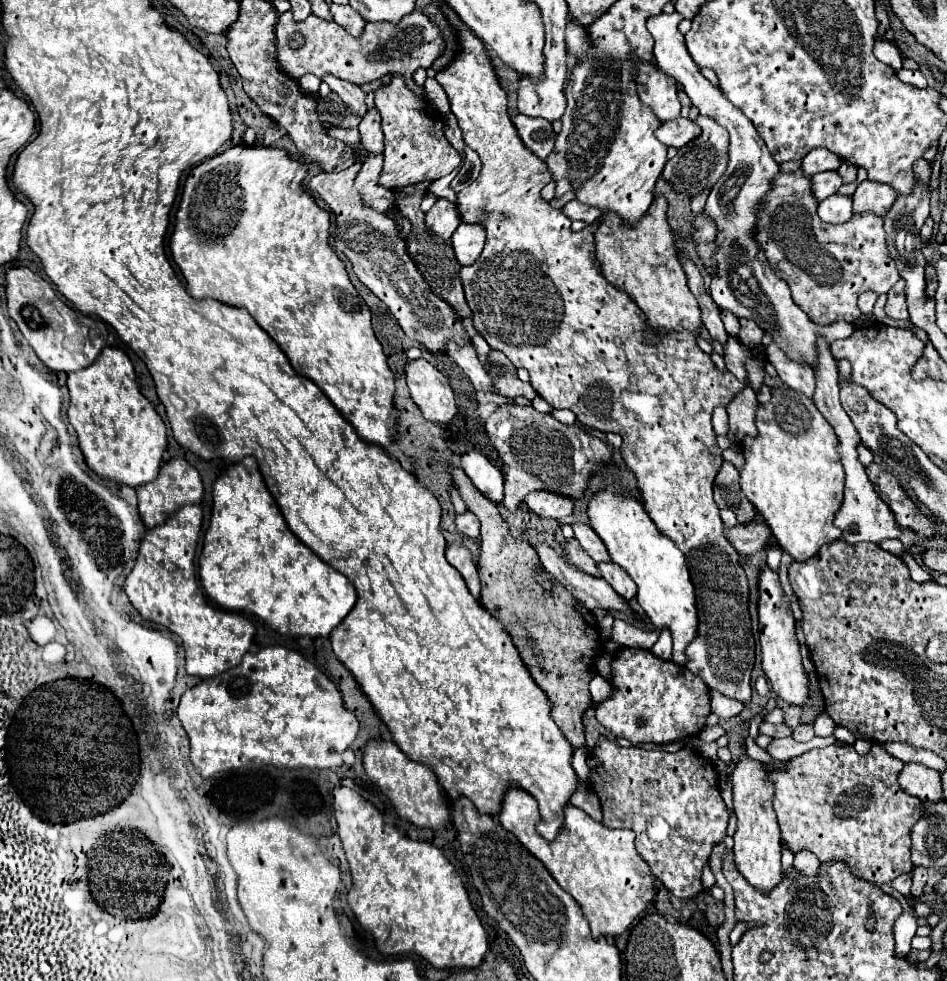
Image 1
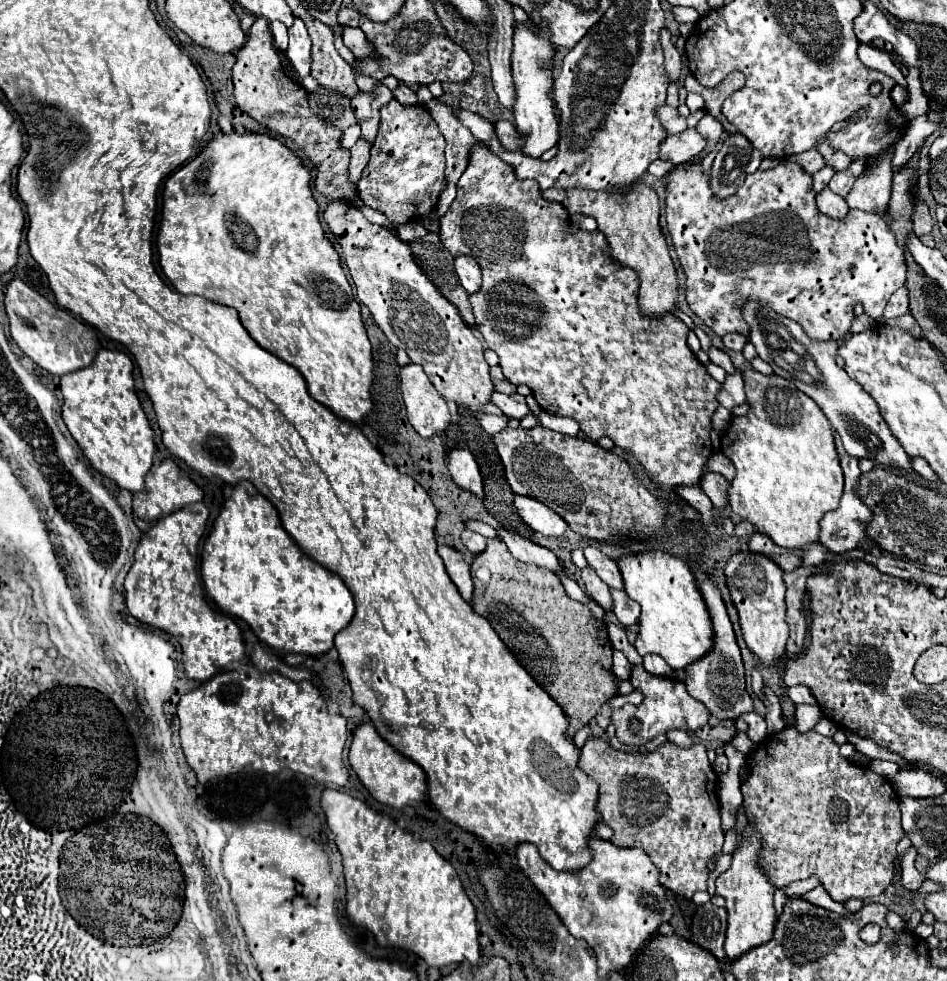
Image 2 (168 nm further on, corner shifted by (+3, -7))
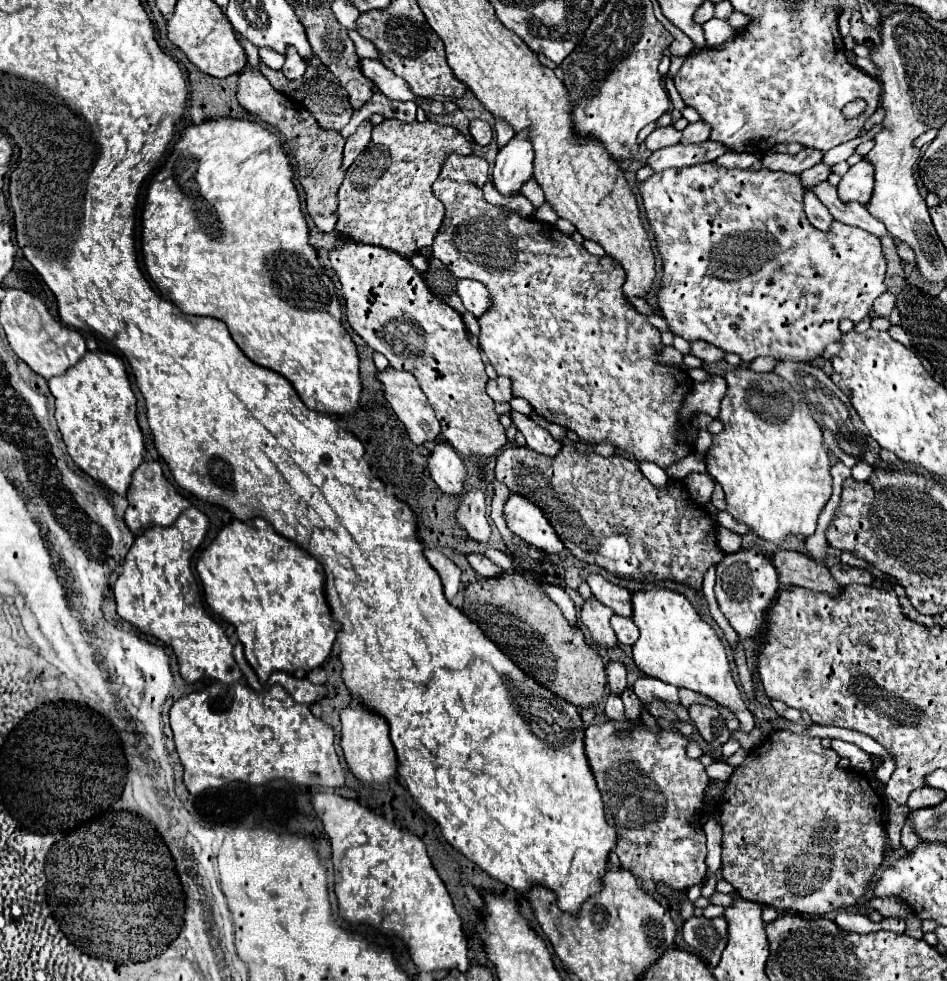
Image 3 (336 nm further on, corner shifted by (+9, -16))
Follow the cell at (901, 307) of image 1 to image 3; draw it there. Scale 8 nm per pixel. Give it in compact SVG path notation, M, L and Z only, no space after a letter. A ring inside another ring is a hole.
M884 292L882 296L878 296L878 298L874 300L874 304L872 304L872 310L874 310L878 316L882 316L882 318L888 318L894 306L896 306L896 296L894 296L892 292Z

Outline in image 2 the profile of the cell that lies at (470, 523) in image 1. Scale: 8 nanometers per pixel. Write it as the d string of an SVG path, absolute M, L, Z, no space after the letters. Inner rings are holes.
M462 531L462 543L468 547L468 551L470 553L474 553L474 555L478 555L478 553L482 553L484 551L484 547L486 547L486 539L482 537L482 535L478 535L478 533L474 533L474 531Z

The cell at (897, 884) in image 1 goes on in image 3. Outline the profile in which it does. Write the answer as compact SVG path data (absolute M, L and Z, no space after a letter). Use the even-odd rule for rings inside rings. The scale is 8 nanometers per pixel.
M906 820L904 828L902 828L902 844L904 844L906 850L916 848L916 840L918 840L918 836L916 836L916 832L912 832L912 828L914 828L914 824L912 824L910 820Z

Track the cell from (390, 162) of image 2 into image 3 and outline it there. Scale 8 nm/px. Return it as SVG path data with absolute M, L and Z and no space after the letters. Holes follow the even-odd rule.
M384 120L382 124L374 126L368 148L346 170L346 178L338 190L338 236L358 244L382 246L404 258L418 254L422 248L428 248L434 242L444 218L444 206L434 198L432 184L438 178L444 160L452 152L462 156L472 154L472 142L468 142L468 138L452 126L442 126L432 120L412 124L404 124L400 120Z

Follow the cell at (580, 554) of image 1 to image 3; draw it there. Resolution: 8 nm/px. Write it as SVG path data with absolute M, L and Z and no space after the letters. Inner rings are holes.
M590 598L580 608L580 624L588 630L594 646L600 646L600 648L616 648L618 646L614 630L610 628L612 614L614 612L610 608L604 608L604 604L600 604L596 598Z

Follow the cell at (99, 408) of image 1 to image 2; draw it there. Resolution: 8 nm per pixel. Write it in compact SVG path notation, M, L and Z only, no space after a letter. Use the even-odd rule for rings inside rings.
M100 349L90 367L84 367L82 371L64 375L60 379L60 389L64 395L62 419L64 419L70 435L80 445L84 457L90 461L90 465L96 471L100 471L102 475L106 475L110 481L114 481L118 487L128 489L128 491L142 491L146 485L144 479L152 467L156 445L154 445L154 431L152 431L152 427L140 407L136 391L134 391L130 357L122 351Z

